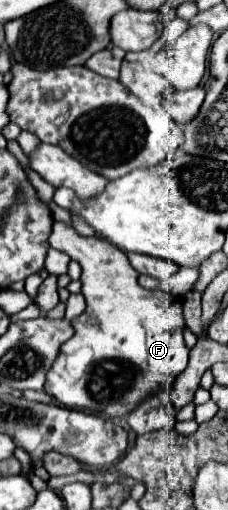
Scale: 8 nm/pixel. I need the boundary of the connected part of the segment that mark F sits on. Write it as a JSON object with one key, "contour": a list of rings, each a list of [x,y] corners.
{"contour":[[[54,222],[50,246],[66,252],[82,266],[80,282],[82,294],[86,298],[86,310],[72,322],[74,336],[62,344],[58,358],[46,374],[44,390],[64,408],[90,410],[106,418],[126,418],[126,414],[130,414],[138,402],[144,402],[150,394],[158,394],[162,386],[172,386],[174,378],[178,378],[178,374],[182,374],[188,366],[190,348],[182,338],[182,304],[176,298],[170,298],[166,306],[154,304],[152,290],[146,290],[138,284],[138,272],[130,266],[126,254],[102,238],[84,238],[78,236],[72,226]]]}

